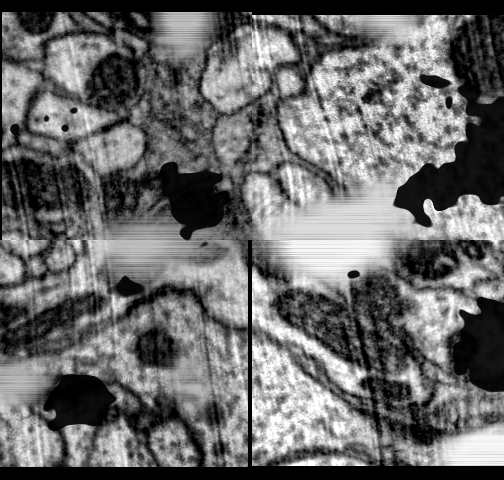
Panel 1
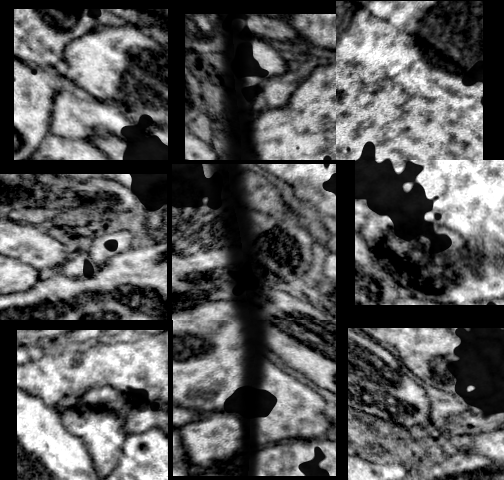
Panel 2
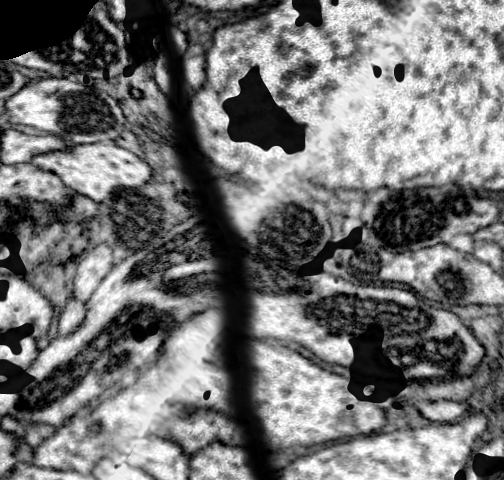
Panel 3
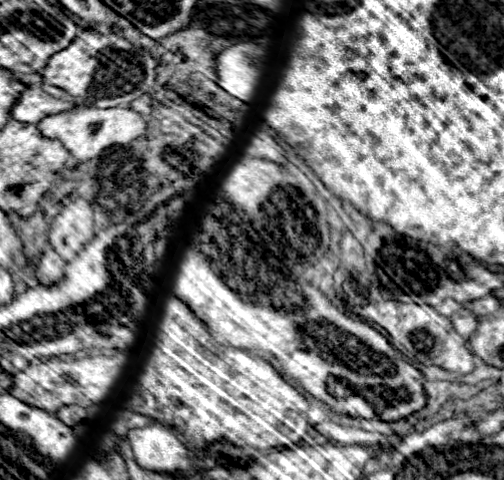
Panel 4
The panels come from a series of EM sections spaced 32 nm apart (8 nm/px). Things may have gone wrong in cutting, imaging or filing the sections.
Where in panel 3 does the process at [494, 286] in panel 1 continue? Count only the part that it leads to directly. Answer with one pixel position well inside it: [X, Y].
[495, 232]

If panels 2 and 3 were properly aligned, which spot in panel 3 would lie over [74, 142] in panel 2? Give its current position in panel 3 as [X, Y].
[27, 166]

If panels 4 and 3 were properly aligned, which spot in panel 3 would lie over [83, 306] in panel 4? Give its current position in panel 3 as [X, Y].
[97, 337]

